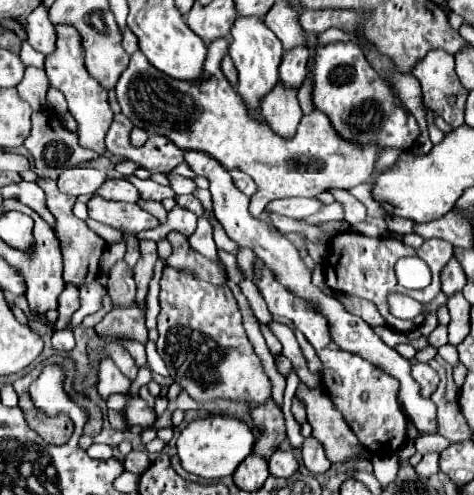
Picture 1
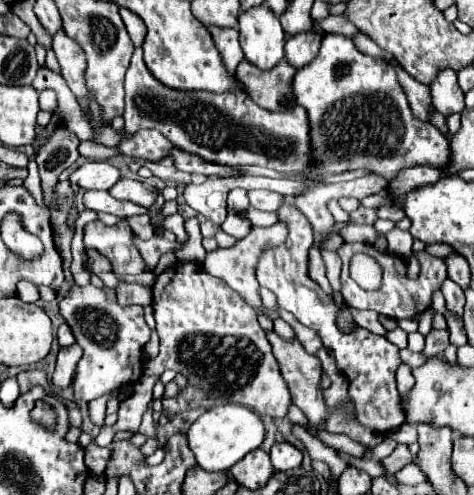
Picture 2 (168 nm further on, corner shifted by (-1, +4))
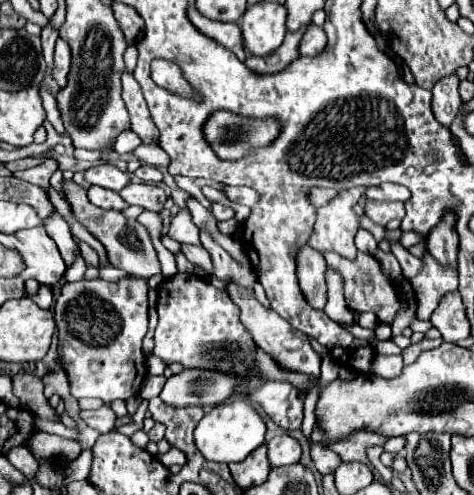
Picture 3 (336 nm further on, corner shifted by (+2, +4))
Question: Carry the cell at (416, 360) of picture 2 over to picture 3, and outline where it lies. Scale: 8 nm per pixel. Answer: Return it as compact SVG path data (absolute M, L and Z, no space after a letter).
M377 341L372 345L374 350L383 355L394 355L394 354L402 354L402 349L400 349L394 342L392 341Z

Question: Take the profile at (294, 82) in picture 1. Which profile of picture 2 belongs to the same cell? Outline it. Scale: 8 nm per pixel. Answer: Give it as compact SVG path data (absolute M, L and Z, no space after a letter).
M314 28L312 30L306 30L306 32L300 32L300 34L292 36L292 38L288 38L286 40L286 46L284 46L286 60L294 68L306 66L318 54L320 42L322 42L322 34L318 30L314 30Z

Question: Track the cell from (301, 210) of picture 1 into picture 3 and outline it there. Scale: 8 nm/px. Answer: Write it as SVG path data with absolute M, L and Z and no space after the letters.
M227 186L225 188L225 196L231 200L231 202L237 202L237 204L245 204L245 206L255 206L255 202L259 202L259 194L247 186Z

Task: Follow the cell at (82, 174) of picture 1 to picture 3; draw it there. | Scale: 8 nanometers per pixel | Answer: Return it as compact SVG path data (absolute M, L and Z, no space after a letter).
M101 164L101 166L91 166L85 170L85 182L119 192L121 188L129 184L129 176L113 164Z

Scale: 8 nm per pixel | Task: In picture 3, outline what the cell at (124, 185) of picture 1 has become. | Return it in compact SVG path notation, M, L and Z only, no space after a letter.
M131 182L119 194L127 204L137 204L137 206L141 206L145 210L153 210L153 212L161 212L165 206L165 200L167 200L161 186L147 184L147 182L141 182L141 184Z

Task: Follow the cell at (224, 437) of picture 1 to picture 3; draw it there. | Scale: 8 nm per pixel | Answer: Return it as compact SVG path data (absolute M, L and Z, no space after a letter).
M233 400L231 404L219 404L205 412L195 428L195 444L199 452L211 462L241 462L249 452L259 448L265 440L265 422L259 412L247 400Z

